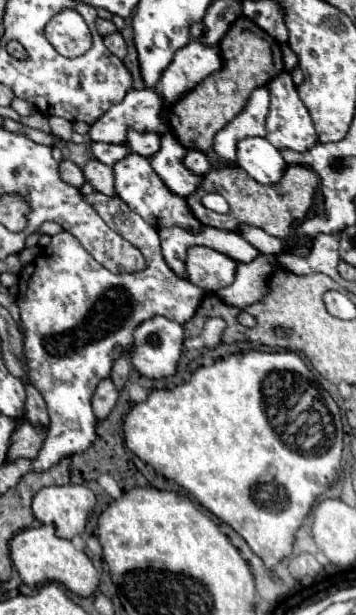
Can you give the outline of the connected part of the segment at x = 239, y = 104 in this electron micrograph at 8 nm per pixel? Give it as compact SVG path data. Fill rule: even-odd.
M238 18L232 28L228 30L228 34L222 38L220 42L220 50L222 50L222 58L224 58L224 66L220 72L208 76L202 84L198 84L192 92L188 92L184 98L180 98L172 108L170 108L170 128L174 132L174 136L190 150L202 150L202 152L208 152L210 158L214 160L212 156L212 140L214 140L214 134L218 130L222 130L232 118L236 118L248 104L248 98L252 94L254 88L258 86L266 86L274 76L282 74L284 72L284 60L282 60L282 50L280 50L280 44L270 38L264 30L258 30L258 26L254 26L254 22L250 22L248 18Z

